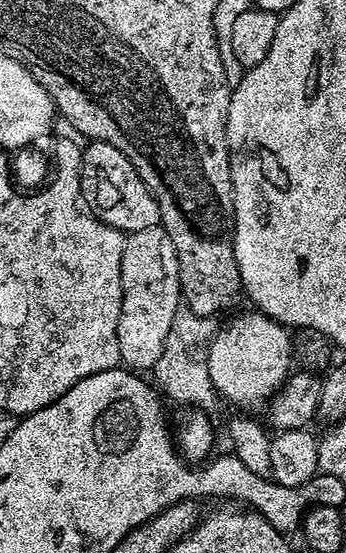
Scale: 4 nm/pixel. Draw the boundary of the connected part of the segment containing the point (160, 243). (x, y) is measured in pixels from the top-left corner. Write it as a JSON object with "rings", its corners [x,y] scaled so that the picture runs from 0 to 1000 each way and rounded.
{"rings":[[[468,407],[408,412],[408,420],[367,423],[364,432],[350,463],[355,541],[338,586],[338,622],[358,664],[390,673],[425,673],[468,644],[500,568],[523,550],[512,456]]]}

